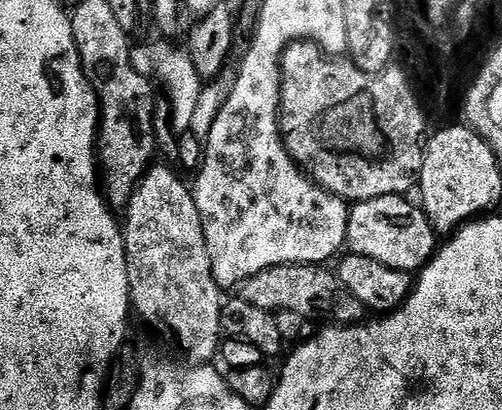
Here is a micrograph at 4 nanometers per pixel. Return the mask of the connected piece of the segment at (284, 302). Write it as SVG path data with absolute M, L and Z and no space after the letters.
M279 264L262 270L238 285L238 299L250 302L250 306L258 306L258 310L273 314L290 310L304 316L305 321L324 320L320 322L327 322L332 326L359 324L366 316L362 302L358 302L341 286L335 271L318 264Z

